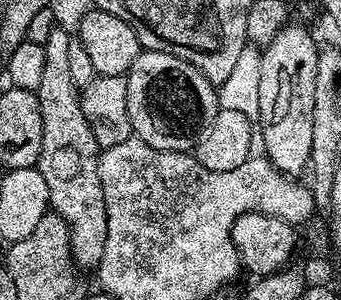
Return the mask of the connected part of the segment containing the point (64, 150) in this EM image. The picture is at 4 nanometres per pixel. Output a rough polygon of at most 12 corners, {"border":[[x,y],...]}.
{"border":[[72,34],[46,41],[36,169],[75,264],[104,256],[100,148],[72,82]]}

